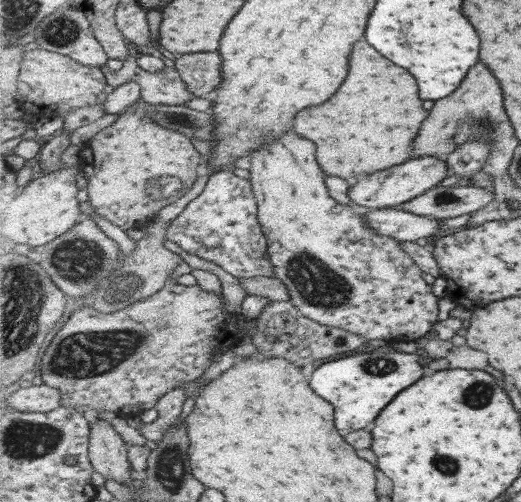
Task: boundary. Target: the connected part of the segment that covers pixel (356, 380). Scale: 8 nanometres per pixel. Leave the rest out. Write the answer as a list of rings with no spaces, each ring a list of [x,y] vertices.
[[[386,348],[354,356],[346,354],[320,365],[312,374],[311,385],[320,396],[336,406],[336,424],[340,430],[364,430],[400,392],[428,375],[429,371],[422,365],[421,358],[418,353],[390,352]]]

